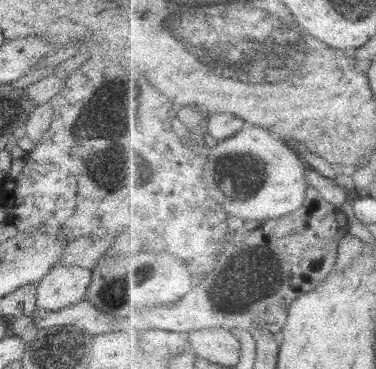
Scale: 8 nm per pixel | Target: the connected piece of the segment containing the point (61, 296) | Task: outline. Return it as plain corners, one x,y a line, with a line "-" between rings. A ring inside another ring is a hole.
56,264
37,285
36,308
55,312
84,301
92,270

